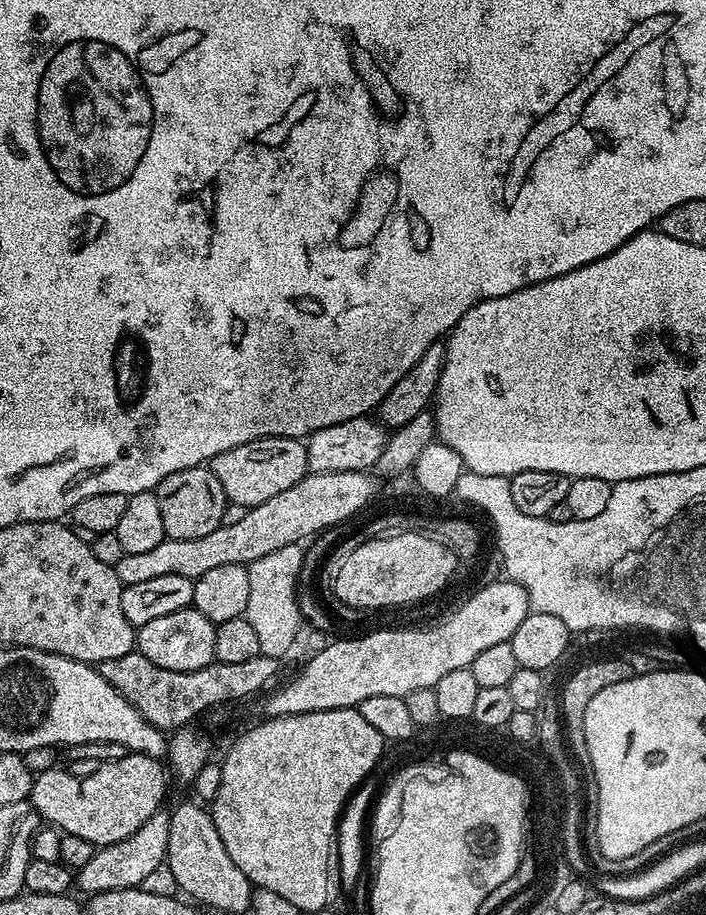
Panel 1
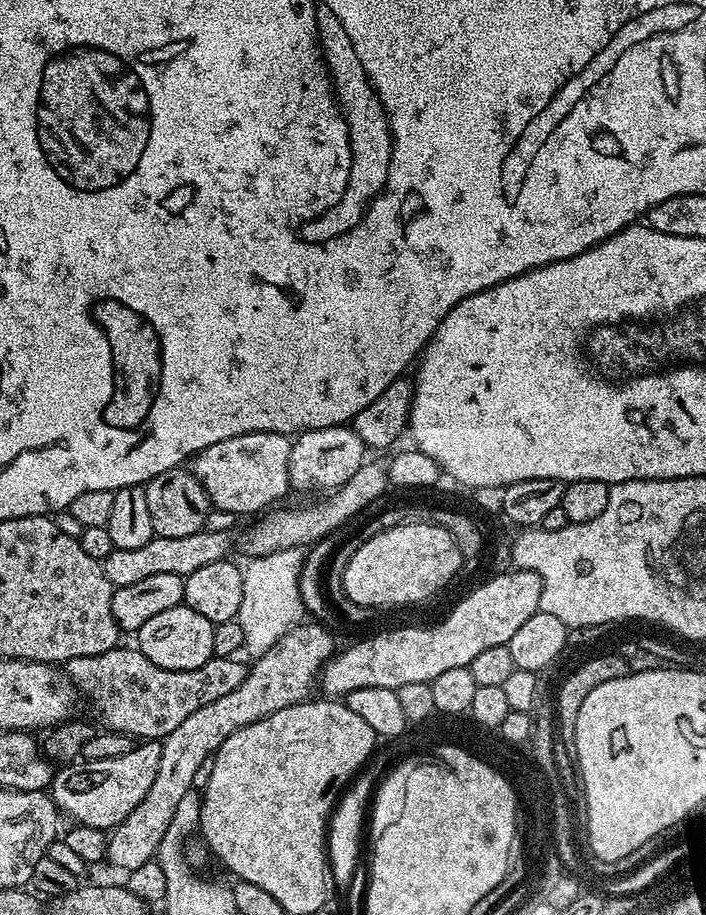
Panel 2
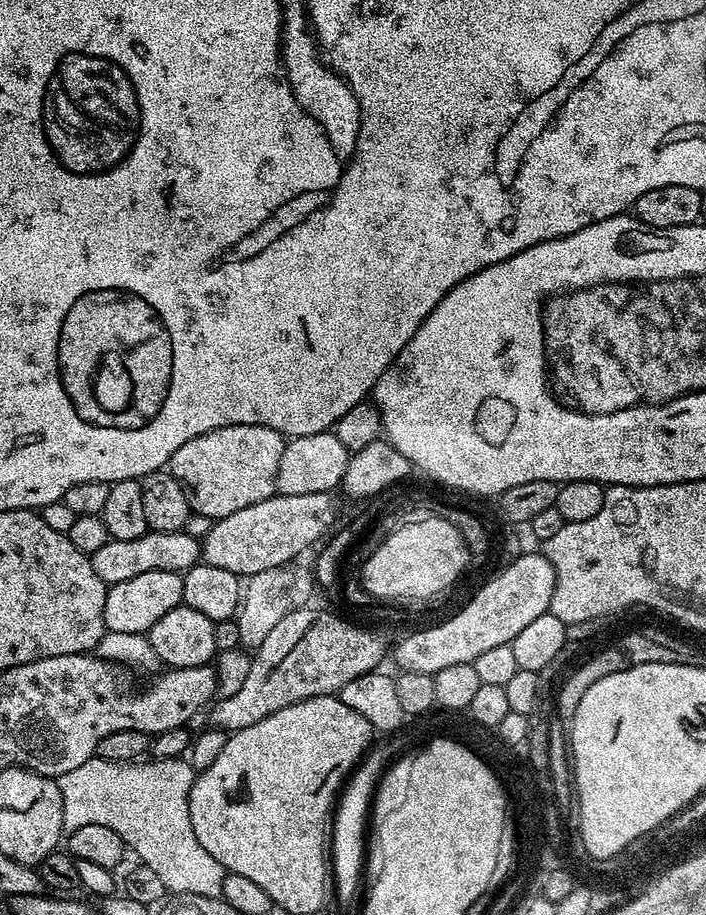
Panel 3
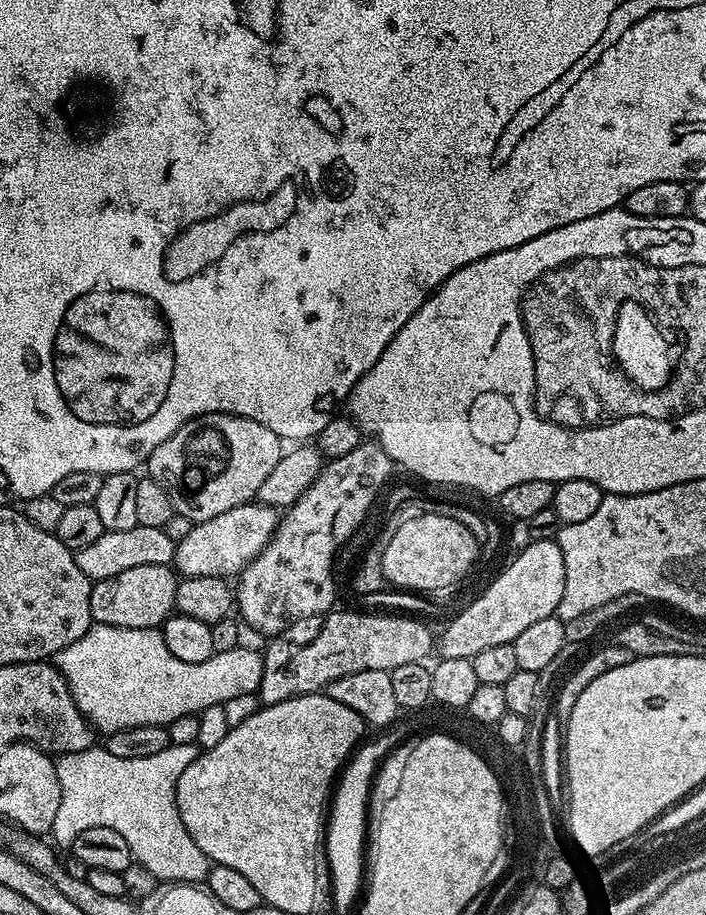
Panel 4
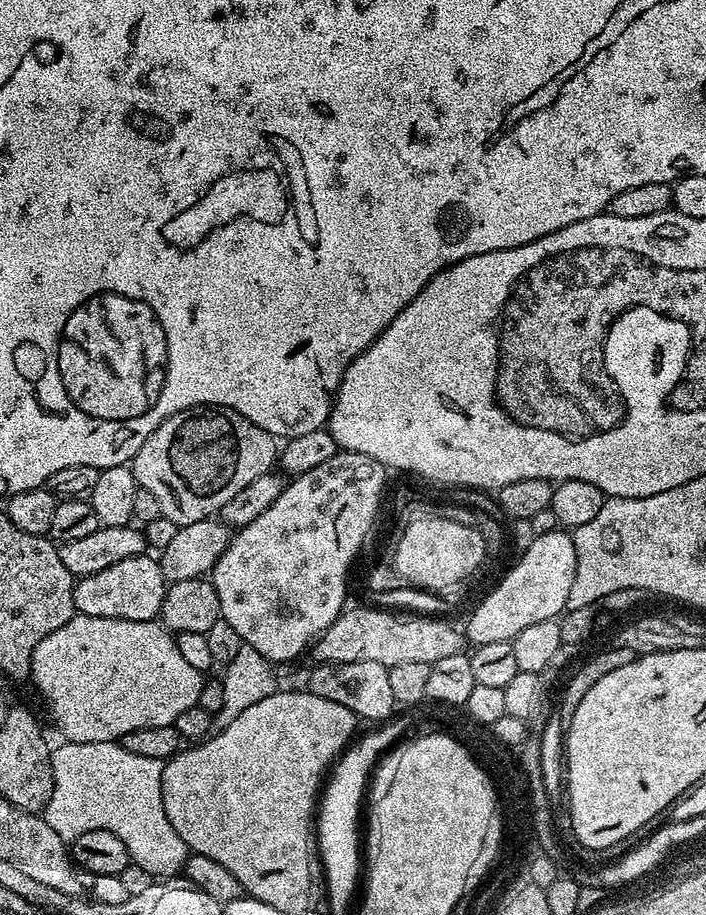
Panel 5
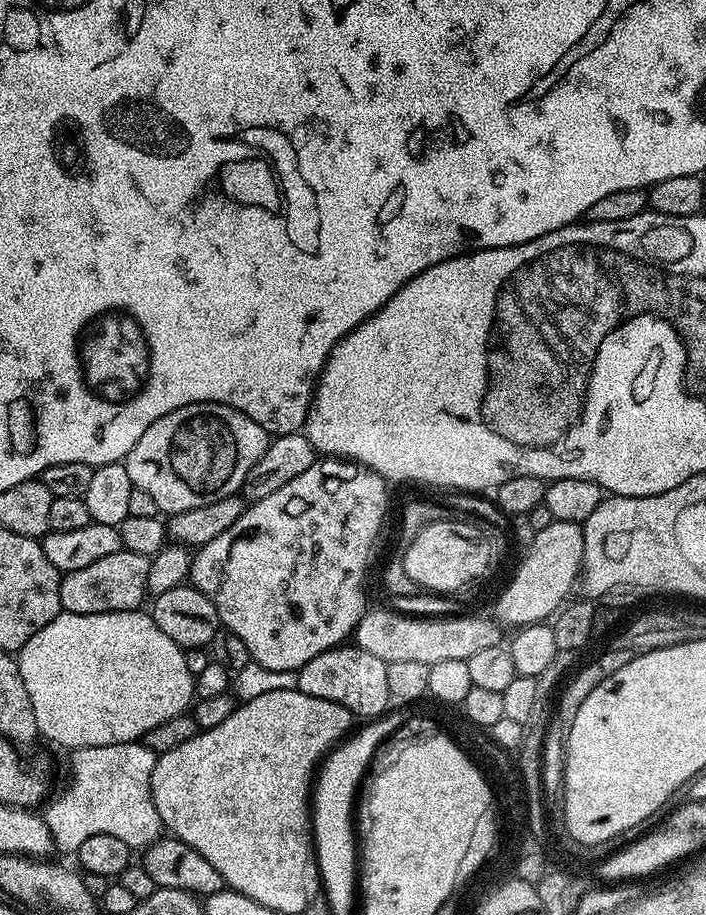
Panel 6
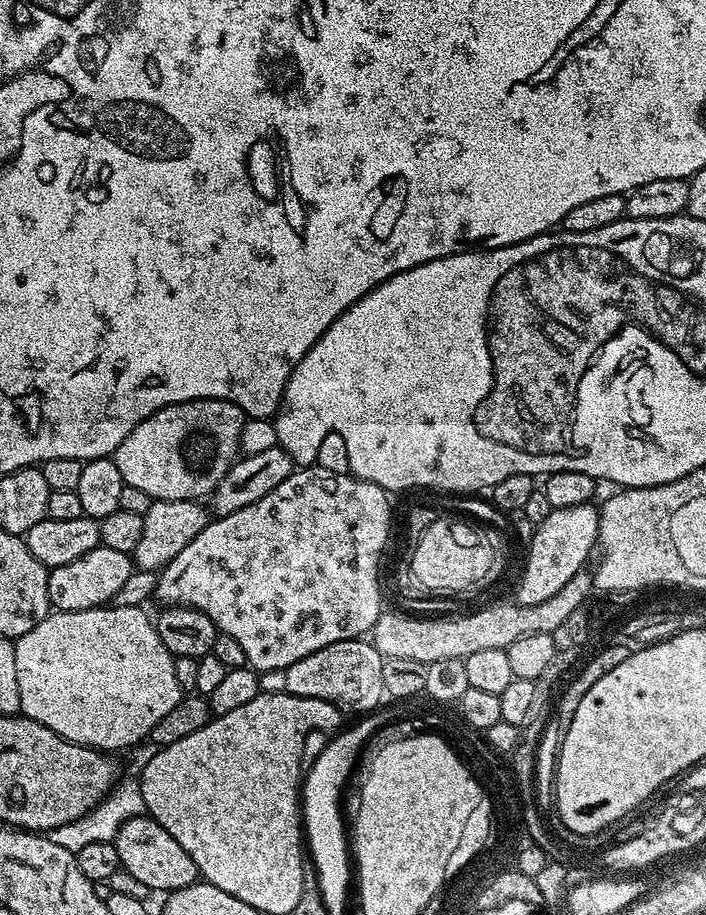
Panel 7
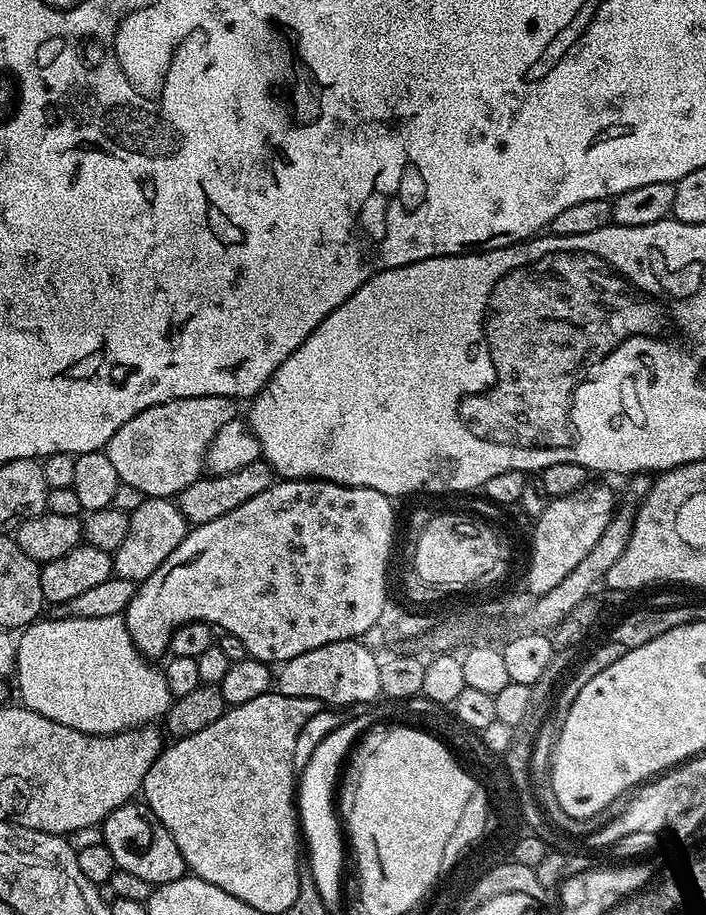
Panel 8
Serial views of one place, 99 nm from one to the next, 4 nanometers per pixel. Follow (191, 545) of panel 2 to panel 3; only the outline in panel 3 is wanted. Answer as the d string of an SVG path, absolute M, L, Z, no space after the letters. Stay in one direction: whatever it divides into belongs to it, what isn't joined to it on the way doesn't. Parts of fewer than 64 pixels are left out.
M181 530L178 532L143 532L138 538L130 538L129 540L113 540L108 539L105 544L98 546L96 552L91 553L90 559L94 566L94 574L98 574L98 578L102 578L102 582L106 586L117 584L118 582L130 582L130 578L138 578L138 574L146 574L150 570L166 570L167 572L185 573L188 569L194 567L202 556L201 541L195 540Z

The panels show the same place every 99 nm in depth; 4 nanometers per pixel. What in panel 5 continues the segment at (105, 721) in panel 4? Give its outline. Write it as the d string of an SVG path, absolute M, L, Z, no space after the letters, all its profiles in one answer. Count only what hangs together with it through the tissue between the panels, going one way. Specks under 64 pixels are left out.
M79 614L35 647L29 673L69 743L120 742L130 731L175 725L180 714L198 705L206 681L202 673L183 658L176 636L163 623Z

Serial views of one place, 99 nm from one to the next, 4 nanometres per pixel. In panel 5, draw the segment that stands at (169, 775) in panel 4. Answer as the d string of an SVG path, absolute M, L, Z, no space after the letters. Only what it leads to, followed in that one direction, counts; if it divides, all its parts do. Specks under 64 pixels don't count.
M114 740L61 743L52 748L54 790L50 794L50 802L42 813L44 821L65 842L76 840L82 834L90 834L90 830L110 830L118 834L122 842L126 842L133 864L149 871L155 878L175 877L172 875L183 869L184 862L190 855L190 849L174 830L170 818L166 818L166 810L162 802L163 763L158 759L134 754Z

